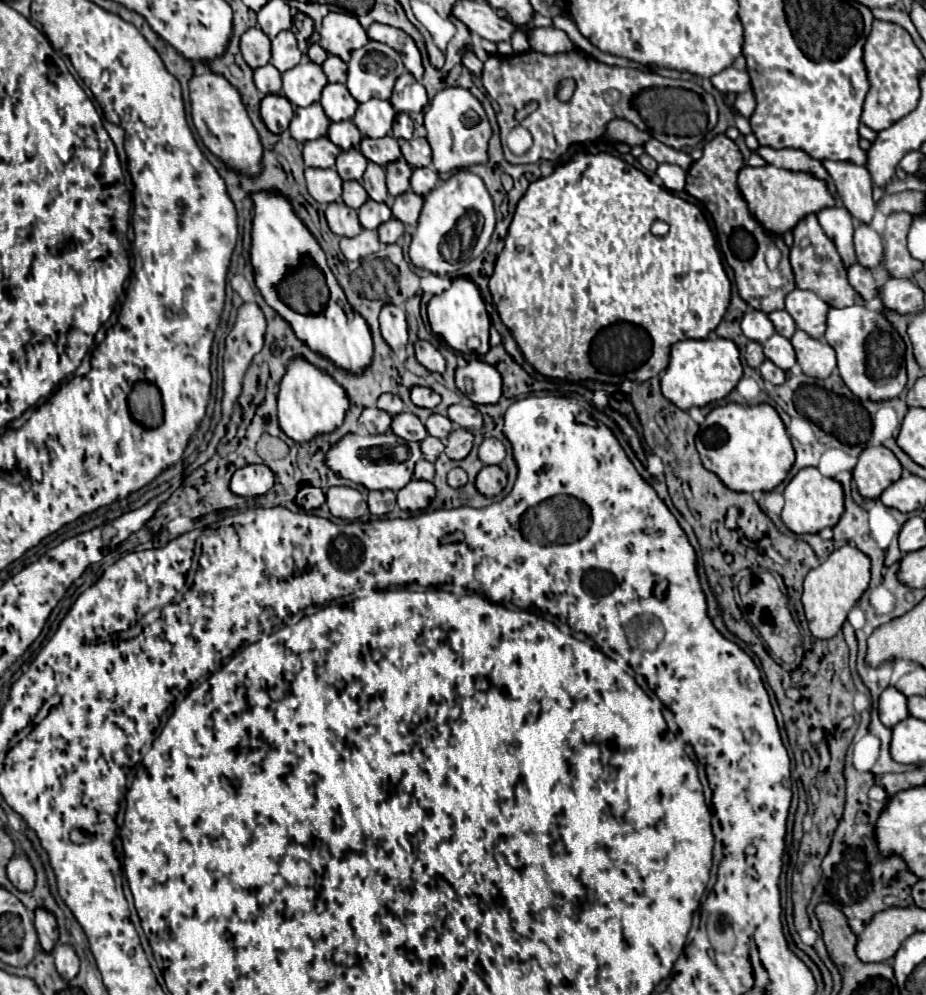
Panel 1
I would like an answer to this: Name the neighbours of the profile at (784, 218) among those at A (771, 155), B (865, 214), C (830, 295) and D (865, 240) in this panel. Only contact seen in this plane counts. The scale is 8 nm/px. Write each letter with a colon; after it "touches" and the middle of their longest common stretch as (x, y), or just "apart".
A: touches (797, 171)
B: touches (835, 195)
C: touches (802, 219)
D: apart

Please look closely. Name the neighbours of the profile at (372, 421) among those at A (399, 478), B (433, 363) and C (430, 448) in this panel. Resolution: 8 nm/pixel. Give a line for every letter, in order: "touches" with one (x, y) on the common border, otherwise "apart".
A: touches (376, 434)
B: apart
C: apart

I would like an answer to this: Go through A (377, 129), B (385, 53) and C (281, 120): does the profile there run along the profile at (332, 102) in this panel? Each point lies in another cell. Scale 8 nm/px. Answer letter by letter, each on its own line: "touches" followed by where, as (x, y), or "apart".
A: touches (355, 111)
B: touches (351, 93)
C: apart

